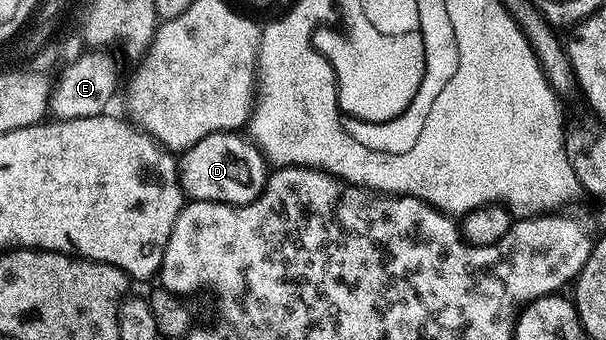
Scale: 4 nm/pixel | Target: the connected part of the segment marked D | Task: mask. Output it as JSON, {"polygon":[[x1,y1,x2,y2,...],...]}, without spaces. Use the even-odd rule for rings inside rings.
{"polygon":[[216,131,180,152,181,190,190,200,230,203,233,207,241,207,261,195,267,178,267,160,260,149,242,135,232,131]]}

